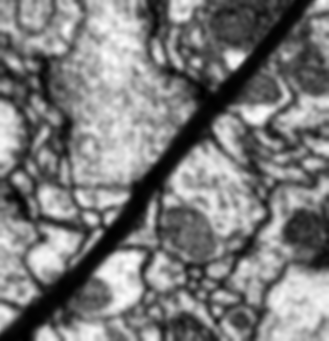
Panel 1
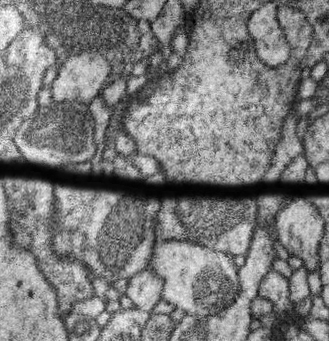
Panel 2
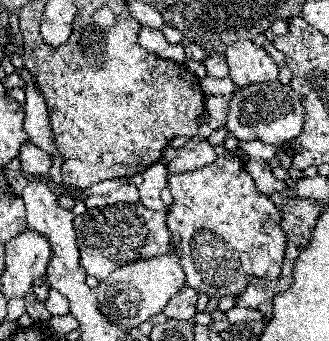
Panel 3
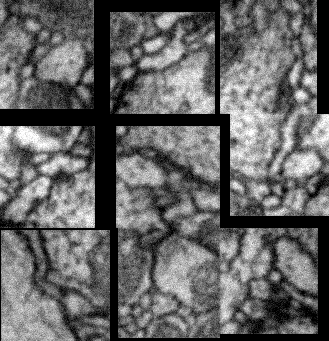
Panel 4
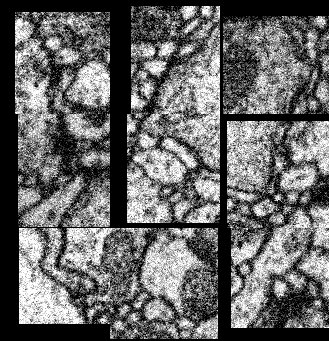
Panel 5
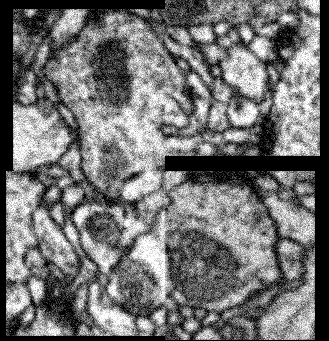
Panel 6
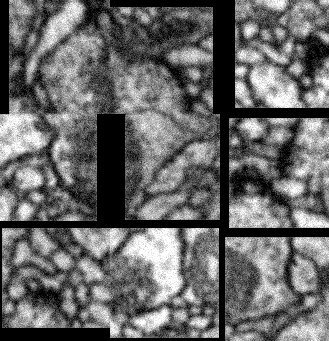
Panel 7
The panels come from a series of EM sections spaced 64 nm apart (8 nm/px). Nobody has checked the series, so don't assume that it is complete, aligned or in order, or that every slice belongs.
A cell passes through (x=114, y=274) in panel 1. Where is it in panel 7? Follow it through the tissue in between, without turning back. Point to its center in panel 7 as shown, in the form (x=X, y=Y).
(x=147, y=274)

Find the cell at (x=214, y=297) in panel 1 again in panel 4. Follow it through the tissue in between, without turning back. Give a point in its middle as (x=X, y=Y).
(x=101, y=321)

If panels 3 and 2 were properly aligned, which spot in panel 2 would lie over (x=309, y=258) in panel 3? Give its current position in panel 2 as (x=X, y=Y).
(x=20, y=246)

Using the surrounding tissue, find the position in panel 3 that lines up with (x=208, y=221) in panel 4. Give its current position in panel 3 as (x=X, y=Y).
(x=131, y=216)

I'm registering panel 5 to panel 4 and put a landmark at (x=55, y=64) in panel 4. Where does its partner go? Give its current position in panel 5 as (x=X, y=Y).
(x=86, y=80)

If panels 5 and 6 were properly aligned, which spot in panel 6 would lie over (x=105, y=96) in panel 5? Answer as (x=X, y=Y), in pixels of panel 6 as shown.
(x=229, y=75)

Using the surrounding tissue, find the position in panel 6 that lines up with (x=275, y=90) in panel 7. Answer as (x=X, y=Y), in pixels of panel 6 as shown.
(x=249, y=83)

